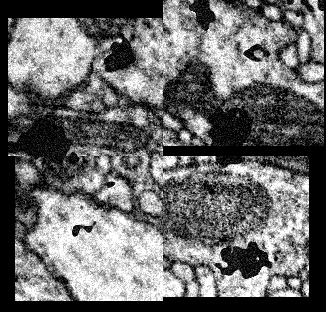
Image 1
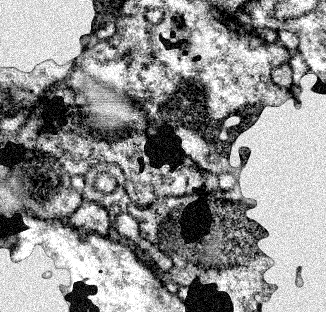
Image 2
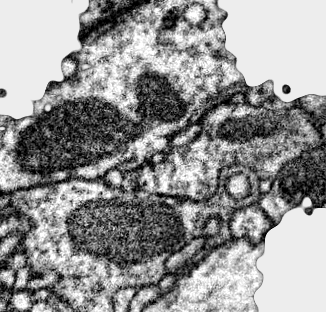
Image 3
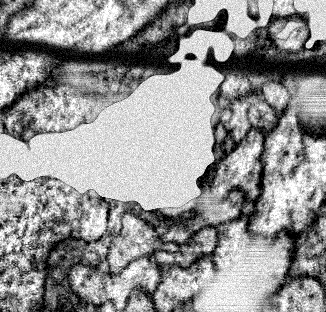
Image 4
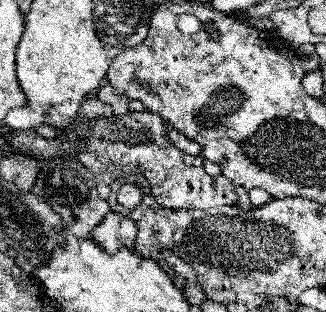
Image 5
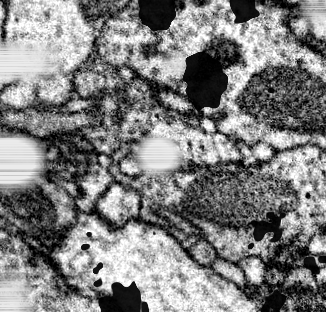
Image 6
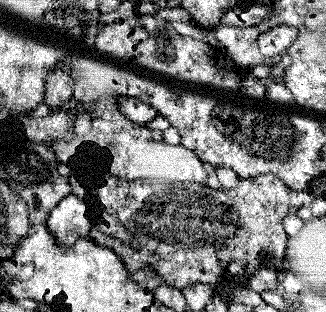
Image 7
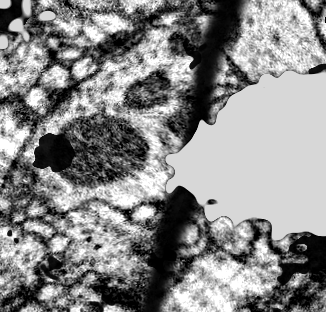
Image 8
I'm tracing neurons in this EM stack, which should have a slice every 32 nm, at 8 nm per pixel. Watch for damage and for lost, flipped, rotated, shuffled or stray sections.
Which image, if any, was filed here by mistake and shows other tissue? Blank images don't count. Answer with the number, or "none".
4

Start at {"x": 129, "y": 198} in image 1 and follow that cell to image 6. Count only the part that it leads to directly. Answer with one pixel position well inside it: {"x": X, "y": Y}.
{"x": 118, "y": 205}

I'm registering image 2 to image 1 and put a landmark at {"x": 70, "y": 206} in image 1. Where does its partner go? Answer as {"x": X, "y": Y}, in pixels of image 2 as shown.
{"x": 45, "y": 226}

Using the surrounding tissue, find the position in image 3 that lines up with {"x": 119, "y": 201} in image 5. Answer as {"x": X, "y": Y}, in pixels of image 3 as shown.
{"x": 251, "y": 196}

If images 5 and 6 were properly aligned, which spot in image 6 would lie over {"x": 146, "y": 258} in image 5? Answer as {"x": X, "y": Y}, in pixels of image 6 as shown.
{"x": 154, "y": 222}

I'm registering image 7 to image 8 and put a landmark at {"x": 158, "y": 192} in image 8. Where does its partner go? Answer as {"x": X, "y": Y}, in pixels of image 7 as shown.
{"x": 216, "y": 159}

